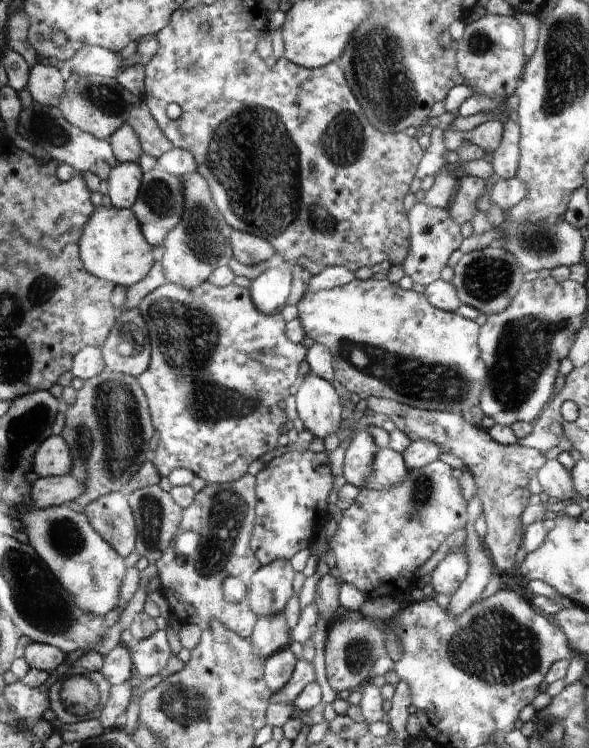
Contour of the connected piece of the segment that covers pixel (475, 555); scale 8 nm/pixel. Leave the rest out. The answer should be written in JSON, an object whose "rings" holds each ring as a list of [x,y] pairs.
{"rings":[[[478,494],[474,500],[471,499],[468,502],[466,511],[468,520],[465,525],[467,531],[465,550],[468,554],[469,574],[459,590],[455,591],[446,608],[454,615],[460,614],[462,610],[466,611],[473,603],[476,603],[476,600],[481,598],[491,578],[496,574],[494,566],[486,554],[482,538],[475,529],[476,520],[482,514],[482,504]]]}

